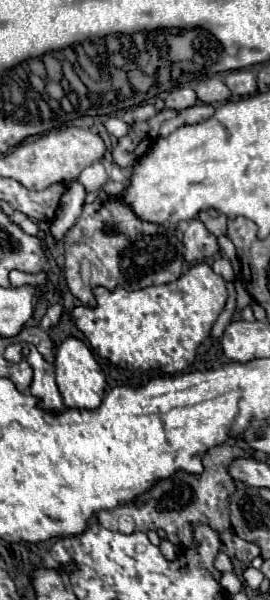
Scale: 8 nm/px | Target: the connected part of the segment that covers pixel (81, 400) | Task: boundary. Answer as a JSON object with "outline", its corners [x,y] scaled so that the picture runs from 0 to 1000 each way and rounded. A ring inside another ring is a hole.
{"outline":[[[248,563],[211,590],[204,590],[204,613],[211,613],[211,643],[233,660],[241,677],[256,680],[367,680],[381,657],[389,657],[389,623],[352,600],[344,587],[322,580],[322,573],[293,563]]]}

